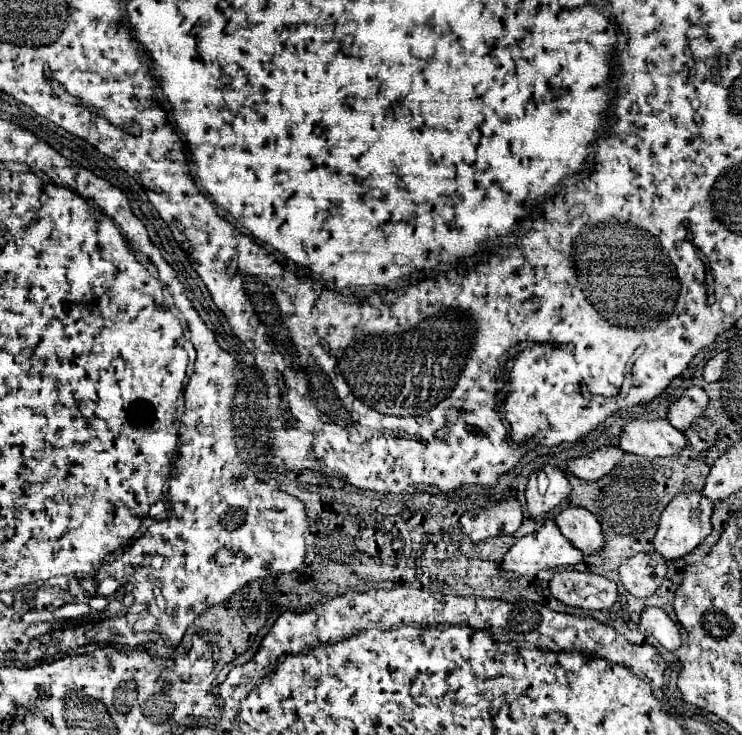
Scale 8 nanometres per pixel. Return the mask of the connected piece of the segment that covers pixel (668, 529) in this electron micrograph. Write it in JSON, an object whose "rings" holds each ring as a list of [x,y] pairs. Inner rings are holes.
{"rings":[[[703,492],[677,494],[667,504],[667,508],[661,512],[659,528],[653,538],[655,550],[661,552],[665,556],[665,560],[677,560],[677,558],[683,558],[685,554],[689,554],[691,550],[695,550],[695,546],[699,546],[703,542],[703,538],[711,534],[711,522],[709,522],[711,510],[713,510],[713,502],[707,500],[707,496]]]}

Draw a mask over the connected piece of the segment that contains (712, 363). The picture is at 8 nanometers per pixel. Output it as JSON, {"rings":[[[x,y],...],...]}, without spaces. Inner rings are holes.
{"rings":[[[725,354],[713,356],[713,358],[707,362],[705,370],[703,370],[703,380],[705,380],[705,382],[717,382],[717,380],[721,378],[721,374],[723,374],[723,366],[725,366]]]}

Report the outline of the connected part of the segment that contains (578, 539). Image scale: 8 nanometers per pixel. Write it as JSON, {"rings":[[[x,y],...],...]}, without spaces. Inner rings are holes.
{"rings":[[[569,506],[555,516],[555,524],[569,542],[583,550],[583,554],[593,554],[603,548],[601,526],[587,508]]]}

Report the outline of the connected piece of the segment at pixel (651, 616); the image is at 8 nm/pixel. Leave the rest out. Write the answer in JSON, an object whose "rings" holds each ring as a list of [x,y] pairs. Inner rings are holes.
{"rings":[[[647,606],[641,612],[639,632],[645,636],[653,636],[659,640],[661,646],[675,652],[681,646],[681,632],[677,624],[657,606]]]}

